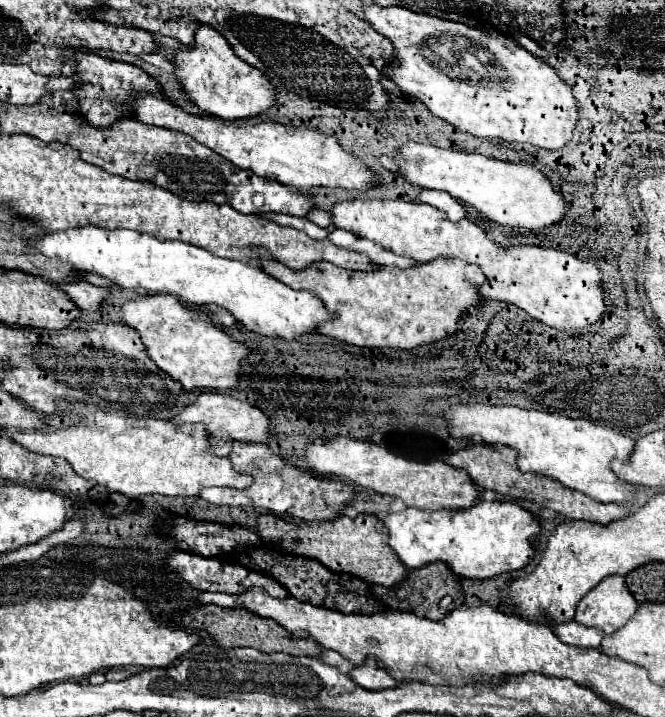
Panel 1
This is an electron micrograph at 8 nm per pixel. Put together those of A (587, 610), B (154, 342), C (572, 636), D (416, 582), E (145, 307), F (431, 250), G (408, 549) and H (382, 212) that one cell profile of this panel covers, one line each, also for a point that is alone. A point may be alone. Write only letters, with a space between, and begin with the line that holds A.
A
B E
C
D
F H
G

